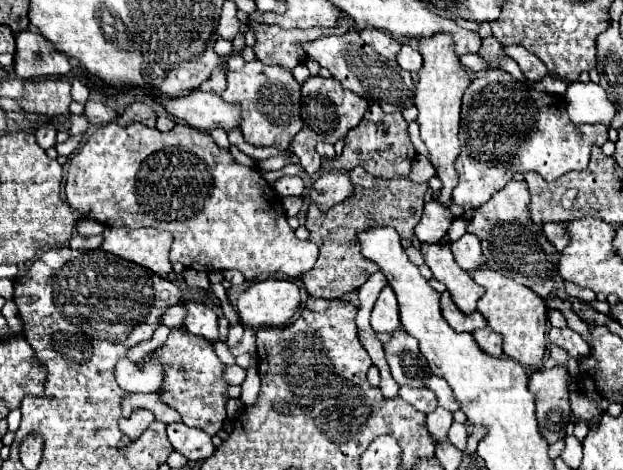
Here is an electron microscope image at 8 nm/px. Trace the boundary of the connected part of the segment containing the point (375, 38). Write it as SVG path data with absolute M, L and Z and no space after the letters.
M366 28L366 30L360 32L360 38L362 38L368 46L372 46L378 54L382 54L384 58L388 58L388 60L396 60L398 50L402 48L402 44L400 44L396 38L392 38L390 34L386 34L386 32L382 32L382 30Z

